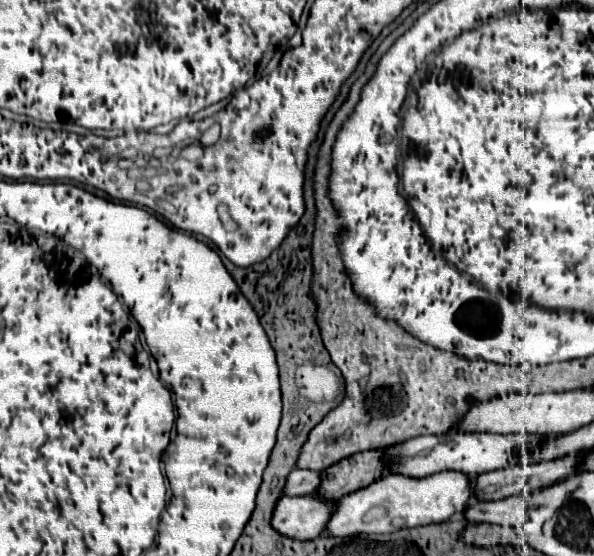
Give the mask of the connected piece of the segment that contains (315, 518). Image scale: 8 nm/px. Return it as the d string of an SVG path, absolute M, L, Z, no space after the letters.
M282 496L272 512L272 528L294 540L312 540L324 532L332 504L312 496Z

